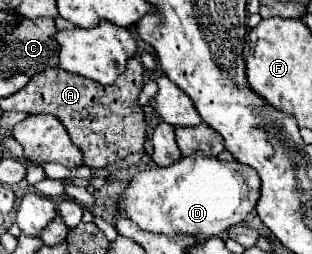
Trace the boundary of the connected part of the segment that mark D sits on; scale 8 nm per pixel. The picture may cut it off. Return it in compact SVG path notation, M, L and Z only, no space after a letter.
M204 153L182 157L170 167L140 171L120 193L116 211L138 223L148 233L166 237L194 235L216 237L244 221L260 197L260 177L238 161L220 161Z

